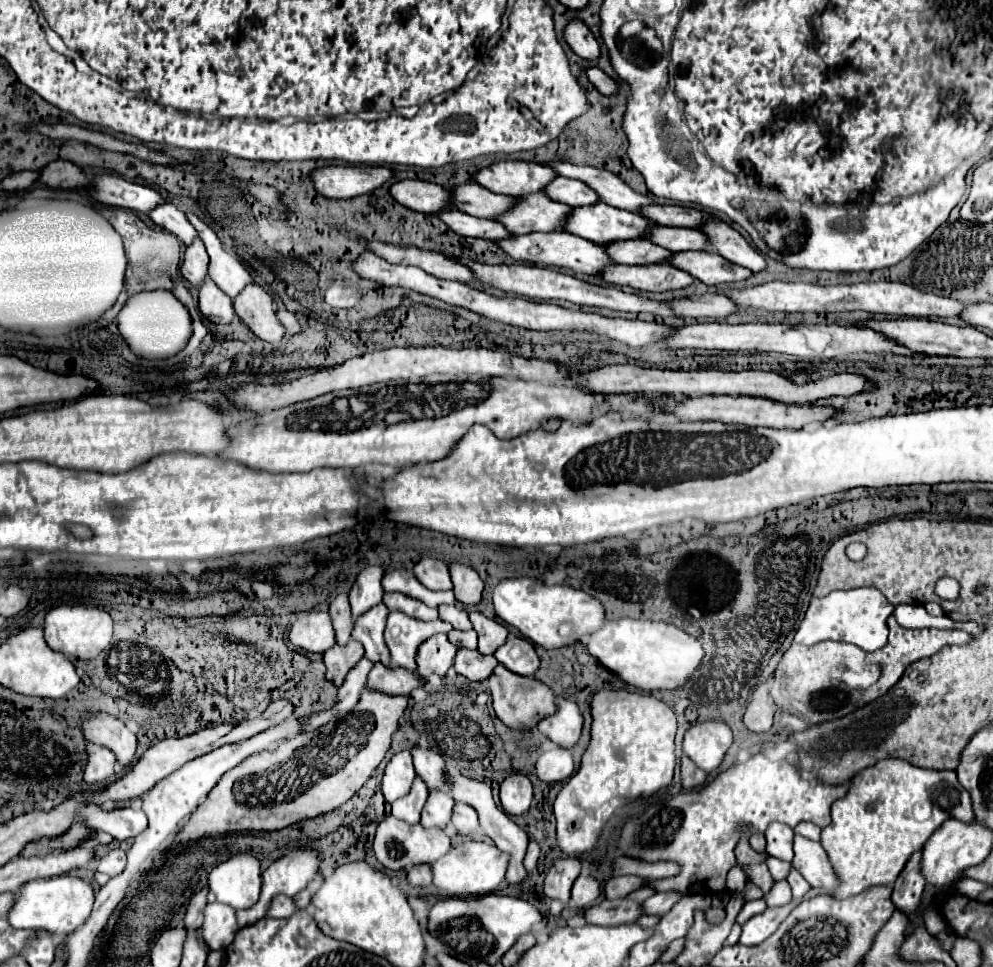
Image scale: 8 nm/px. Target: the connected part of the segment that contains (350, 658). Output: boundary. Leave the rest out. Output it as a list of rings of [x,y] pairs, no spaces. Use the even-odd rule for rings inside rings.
[[[351,640],[347,646],[335,644],[331,650],[323,654],[327,666],[327,680],[331,680],[335,686],[341,686],[345,674],[359,662],[361,656],[363,656],[363,646],[357,640]]]

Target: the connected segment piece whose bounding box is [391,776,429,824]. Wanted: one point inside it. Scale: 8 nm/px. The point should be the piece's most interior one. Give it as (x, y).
(409, 809)

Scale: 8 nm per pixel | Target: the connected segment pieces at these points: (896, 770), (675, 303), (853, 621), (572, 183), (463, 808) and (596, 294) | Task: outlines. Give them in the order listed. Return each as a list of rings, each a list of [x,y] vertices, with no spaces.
[[[881,760],[881,762],[877,762],[875,766],[863,770],[863,774],[859,774],[859,776],[855,776],[855,778],[851,780],[849,792],[847,792],[843,798],[839,798],[839,800],[833,802],[833,806],[831,806],[831,824],[825,826],[823,832],[821,832],[821,844],[823,844],[823,848],[827,850],[829,860],[831,860],[833,868],[835,868],[835,872],[837,872],[839,878],[841,878],[839,892],[833,894],[833,896],[835,896],[835,898],[847,898],[847,896],[857,896],[857,894],[861,894],[863,890],[867,890],[867,888],[871,888],[871,886],[889,886],[889,884],[893,884],[895,878],[899,876],[899,872],[903,870],[903,866],[907,864],[907,860],[911,858],[911,854],[913,854],[915,850],[921,850],[921,848],[925,846],[925,842],[931,838],[931,834],[933,834],[943,822],[951,820],[951,818],[961,820],[961,822],[965,822],[965,824],[973,822],[973,818],[975,818],[971,796],[969,796],[967,790],[959,784],[957,774],[955,774],[953,770],[923,770],[923,768],[915,768],[913,764],[903,762],[903,760]]]
[[[703,294],[703,296],[689,296],[685,300],[671,300],[673,310],[687,318],[713,318],[723,320],[731,314],[737,314],[741,308],[727,298],[725,294]]]
[[[853,588],[853,590],[835,590],[823,598],[811,598],[809,608],[805,612],[805,618],[795,634],[795,642],[803,644],[803,646],[813,646],[819,642],[833,640],[851,644],[857,644],[861,650],[865,652],[873,652],[879,650],[887,644],[887,626],[885,620],[887,616],[891,616],[895,610],[895,604],[887,602],[887,598],[877,590],[877,588]]]
[[[557,176],[555,182],[551,182],[545,188],[545,194],[551,200],[563,202],[571,208],[591,206],[591,204],[601,200],[599,194],[595,194],[595,190],[591,190],[585,182],[579,182],[579,180],[573,180],[573,178],[563,178],[563,176]]]
[[[457,802],[453,808],[453,826],[459,836],[475,836],[479,834],[479,816],[471,806]]]
[[[461,260],[463,264],[467,264],[473,274],[499,290],[505,292],[515,292],[519,296],[529,296],[533,300],[569,300],[577,306],[599,306],[599,308],[611,308],[611,310],[619,310],[619,312],[649,312],[653,316],[661,316],[661,318],[669,318],[669,316],[677,316],[671,306],[667,302],[657,302],[651,298],[645,298],[633,290],[619,290],[619,288],[605,288],[605,286],[597,286],[585,280],[579,280],[575,276],[569,274],[559,274],[555,270],[549,268],[537,268],[537,266],[523,266],[523,264],[511,264],[511,266],[483,266],[471,260]]]

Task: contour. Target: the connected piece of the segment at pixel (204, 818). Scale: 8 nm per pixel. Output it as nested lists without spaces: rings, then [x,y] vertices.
[[[365,690],[359,698],[359,704],[347,718],[335,718],[313,732],[305,732],[295,738],[283,740],[273,750],[265,750],[243,760],[217,782],[209,796],[191,814],[189,822],[183,826],[183,832],[175,838],[179,838],[179,842],[187,842],[203,836],[213,836],[223,830],[279,830],[303,818],[313,818],[333,808],[339,808],[373,776],[375,768],[385,758],[385,752],[391,744],[391,736],[399,726],[399,718],[407,710],[407,700],[407,696],[389,696],[377,694],[375,690]]]

